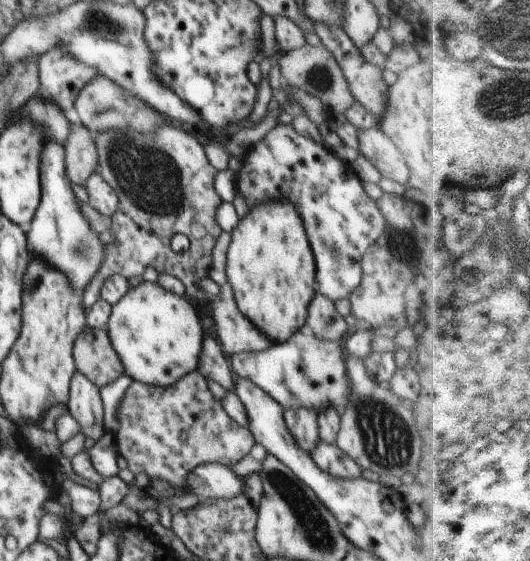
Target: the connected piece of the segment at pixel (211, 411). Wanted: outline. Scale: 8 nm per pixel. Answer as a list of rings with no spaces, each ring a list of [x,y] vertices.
[[[197,370],[168,387],[133,381],[116,409],[118,429],[113,434],[123,465],[134,475],[146,473],[150,483],[165,481],[179,493],[187,492],[186,477],[197,465],[217,462],[233,466],[255,444],[249,429],[228,417]]]

